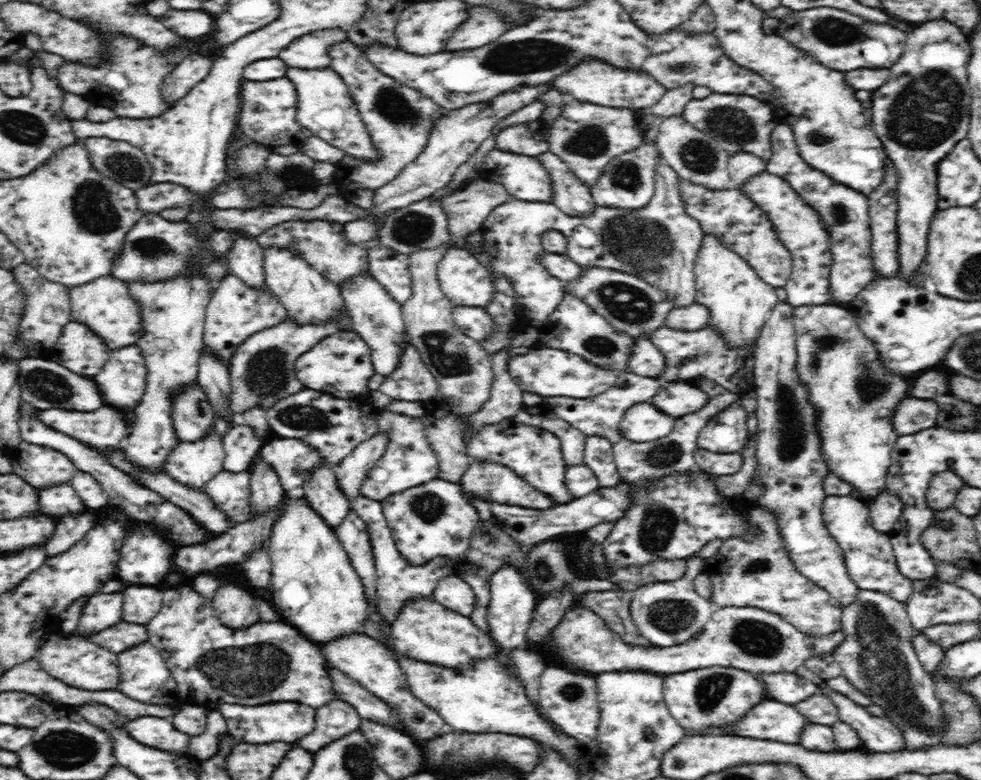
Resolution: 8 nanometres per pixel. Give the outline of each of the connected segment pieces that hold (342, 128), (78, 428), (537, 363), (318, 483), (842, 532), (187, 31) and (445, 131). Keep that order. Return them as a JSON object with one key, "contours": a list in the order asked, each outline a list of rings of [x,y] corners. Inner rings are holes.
{"contours":[[[[288,68],[286,78],[290,78],[296,84],[296,90],[298,90],[296,120],[304,128],[312,130],[314,136],[341,149],[354,159],[380,160],[379,149],[375,148],[375,144],[372,143],[372,137],[362,121],[362,115],[358,114],[358,107],[352,100],[348,85],[335,70]]],[[[102,406],[95,412],[76,412],[68,410],[38,410],[38,418],[64,434],[86,442],[88,446],[97,448],[101,452],[108,452],[112,448],[120,449],[122,438],[131,433],[123,421],[123,411],[112,406]]],[[[551,347],[534,349],[529,353],[509,358],[507,368],[512,379],[524,392],[540,396],[567,396],[570,398],[592,398],[616,385],[618,371],[603,368],[582,360],[580,356]]],[[[318,466],[302,488],[309,506],[334,530],[348,516],[350,501],[340,491],[335,472],[330,466]]],[[[826,495],[822,518],[830,536],[844,551],[846,571],[856,586],[862,590],[883,592],[905,604],[912,594],[913,580],[900,574],[889,535],[872,527],[869,502],[852,496]]],[[[168,10],[162,16],[162,22],[166,28],[172,32],[184,36],[184,38],[196,38],[202,34],[208,34],[212,30],[212,16],[202,12],[202,10],[192,10],[192,12],[180,12],[180,10]]],[[[549,83],[538,84],[535,87],[516,88],[516,90],[503,92],[488,102],[467,104],[462,108],[445,111],[430,132],[426,148],[416,160],[403,168],[403,171],[392,182],[374,190],[374,208],[366,210],[368,216],[344,223],[344,233],[348,241],[354,245],[366,244],[377,236],[378,228],[375,225],[375,218],[384,211],[404,209],[410,204],[430,197],[436,189],[446,186],[452,180],[456,169],[480,148],[483,140],[491,135],[491,130],[499,120],[531,102],[538,101],[539,96],[552,87],[554,86]]]]}

